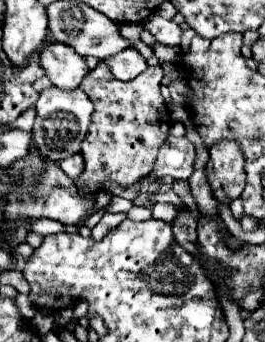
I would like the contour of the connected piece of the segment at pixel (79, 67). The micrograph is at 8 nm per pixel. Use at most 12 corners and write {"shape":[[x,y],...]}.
{"shape":[[65,43],[45,45],[39,61],[51,83],[75,89],[89,71]]}

